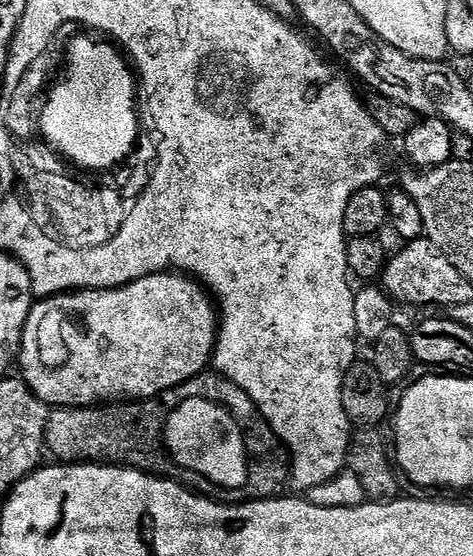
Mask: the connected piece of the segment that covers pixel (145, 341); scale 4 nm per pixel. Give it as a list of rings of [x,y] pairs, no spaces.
[[[169,271],[167,273],[155,273],[154,275],[148,275],[142,279],[138,279],[134,283],[129,285],[123,285],[117,289],[82,289],[75,293],[62,293],[58,297],[45,297],[43,299],[37,300],[33,304],[30,315],[28,316],[28,322],[24,328],[24,338],[20,344],[20,352],[18,354],[18,369],[20,365],[22,378],[29,385],[29,389],[42,400],[49,407],[59,407],[62,409],[86,409],[89,407],[100,407],[105,403],[131,403],[133,401],[146,401],[149,399],[155,399],[160,396],[160,394],[170,391],[171,389],[177,389],[182,383],[186,383],[190,378],[196,377],[200,373],[205,372],[209,368],[210,362],[213,360],[214,354],[216,352],[216,334],[218,332],[218,309],[214,304],[213,298],[210,296],[207,289],[200,284],[199,281],[193,279],[191,276],[185,275],[179,271]]]

